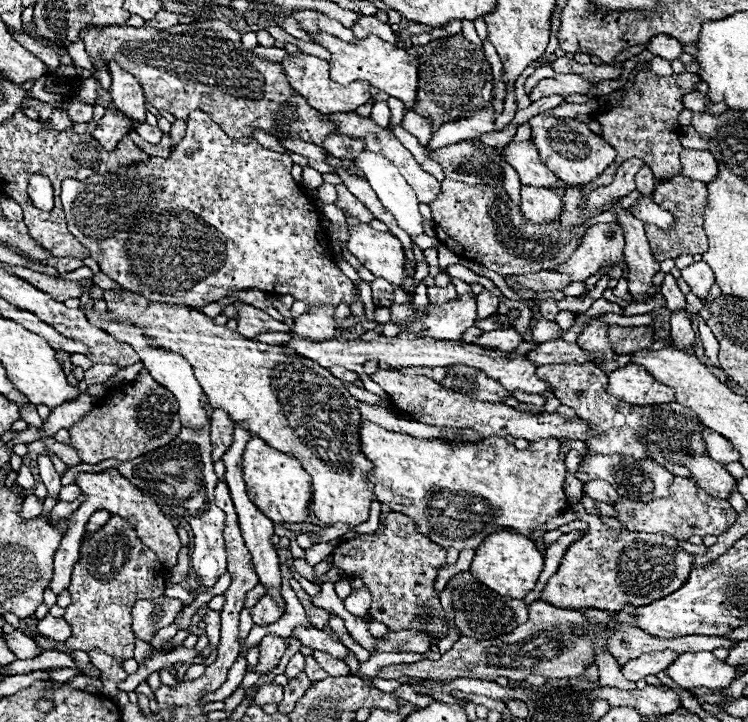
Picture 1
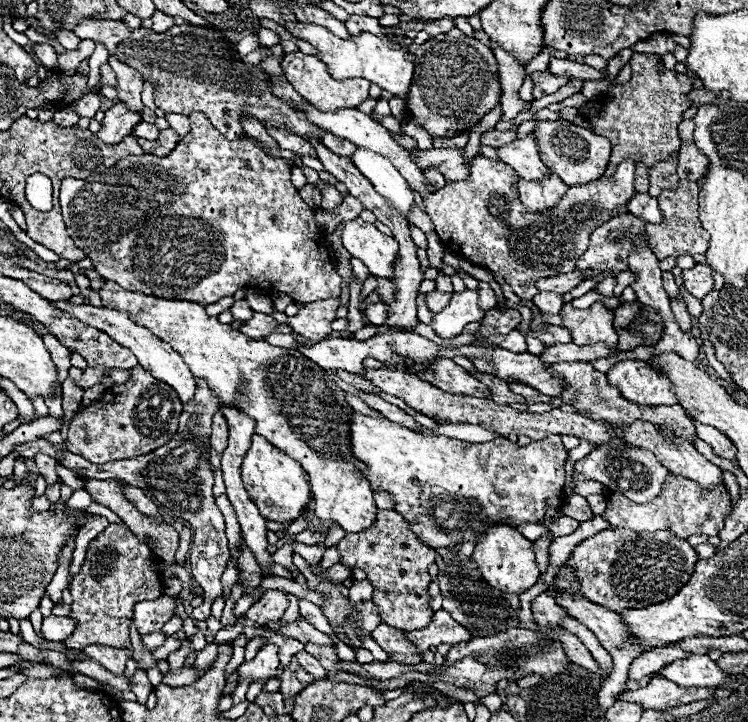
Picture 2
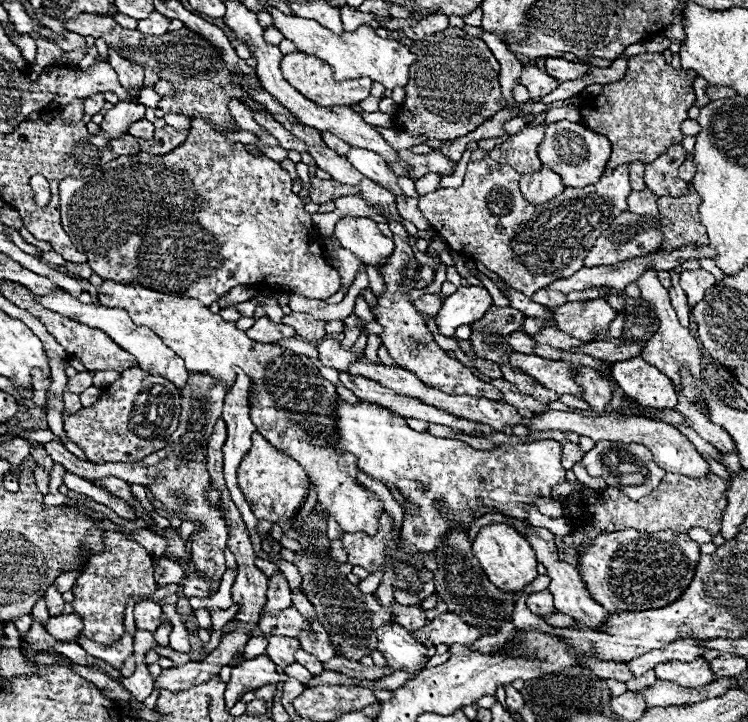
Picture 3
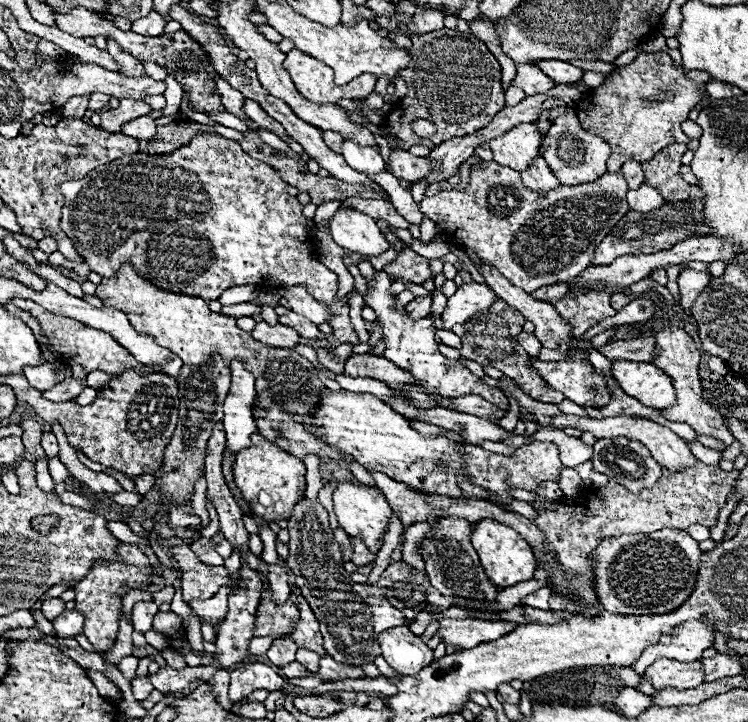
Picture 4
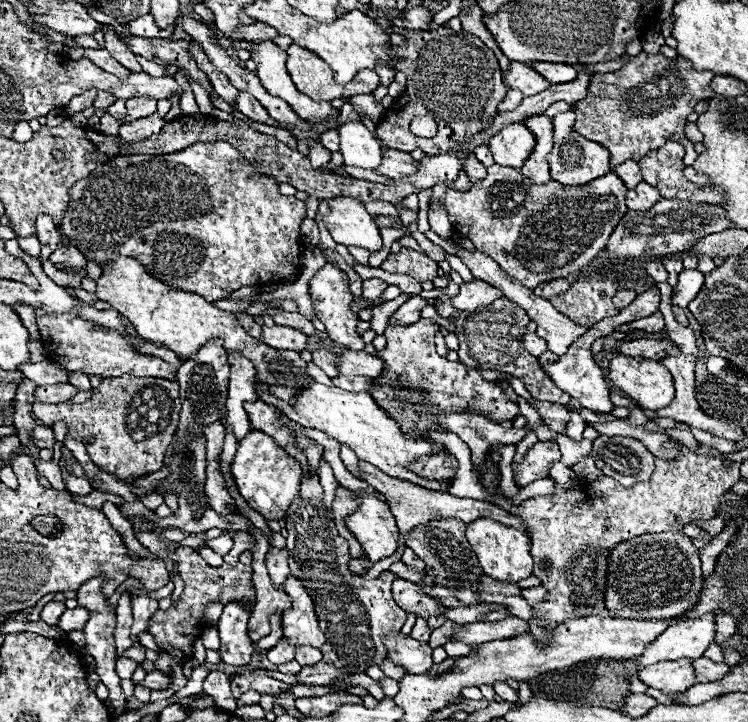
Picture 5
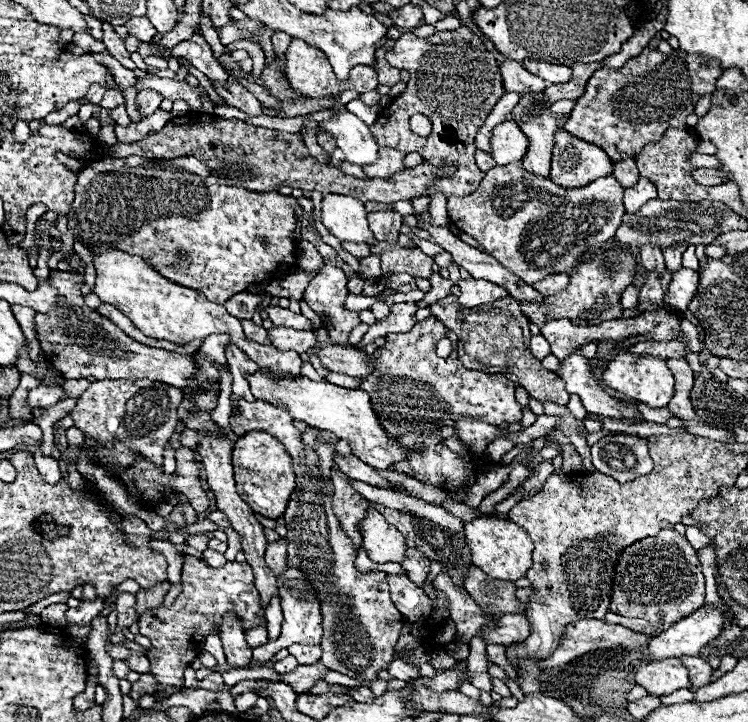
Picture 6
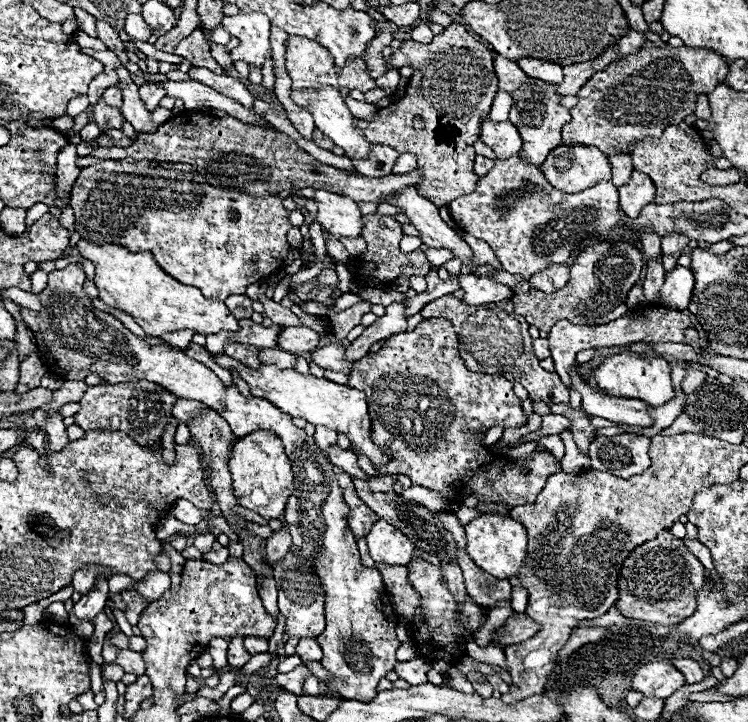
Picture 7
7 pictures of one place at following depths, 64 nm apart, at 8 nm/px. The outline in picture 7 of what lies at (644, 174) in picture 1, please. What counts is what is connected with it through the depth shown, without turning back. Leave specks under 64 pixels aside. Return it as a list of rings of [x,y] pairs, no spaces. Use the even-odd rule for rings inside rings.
[[[610,154],[608,162],[612,168],[612,182],[616,186],[624,186],[630,180],[630,174],[634,172],[630,154]]]

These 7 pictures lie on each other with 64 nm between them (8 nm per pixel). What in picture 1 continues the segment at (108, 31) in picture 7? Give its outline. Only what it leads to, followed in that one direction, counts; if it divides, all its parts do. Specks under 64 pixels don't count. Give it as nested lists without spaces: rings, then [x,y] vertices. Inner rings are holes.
[[[114,60],[108,62],[108,68],[112,72],[112,100],[114,106],[124,112],[128,118],[132,118],[136,124],[146,120],[146,104],[144,104],[144,94],[140,84],[130,72],[124,72]]]

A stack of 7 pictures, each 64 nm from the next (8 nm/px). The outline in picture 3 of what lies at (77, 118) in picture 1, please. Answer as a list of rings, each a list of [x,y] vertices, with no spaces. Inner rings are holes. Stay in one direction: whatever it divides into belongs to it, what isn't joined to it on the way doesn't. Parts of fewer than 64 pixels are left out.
[[[104,94],[88,96],[88,98],[84,98],[84,112],[86,112],[86,114],[90,114],[90,116],[94,116],[94,114],[98,114],[98,112],[102,110],[104,102],[106,102]]]

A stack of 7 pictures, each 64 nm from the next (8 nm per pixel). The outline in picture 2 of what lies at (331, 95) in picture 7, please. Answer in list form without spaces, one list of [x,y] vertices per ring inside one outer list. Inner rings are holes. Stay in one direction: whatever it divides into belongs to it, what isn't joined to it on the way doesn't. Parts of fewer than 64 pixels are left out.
[[[358,148],[350,158],[354,166],[374,184],[376,192],[388,198],[392,206],[400,210],[400,214],[406,216],[410,212],[410,208],[414,206],[414,196],[408,190],[406,180],[398,174],[398,170],[384,156],[366,148]]]

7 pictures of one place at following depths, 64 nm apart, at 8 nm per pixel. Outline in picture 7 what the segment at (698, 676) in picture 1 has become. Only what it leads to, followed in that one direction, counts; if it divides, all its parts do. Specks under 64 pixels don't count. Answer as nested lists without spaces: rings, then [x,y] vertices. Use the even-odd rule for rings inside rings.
[[[670,660],[650,662],[642,666],[632,678],[632,690],[642,692],[646,698],[662,698],[662,700],[666,700],[684,684],[686,682],[684,682],[682,672],[678,672],[670,664]]]

